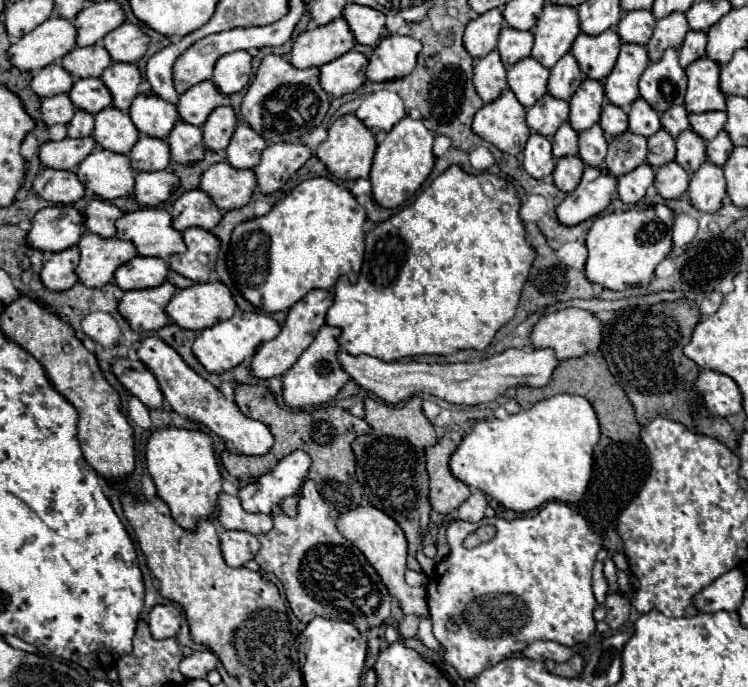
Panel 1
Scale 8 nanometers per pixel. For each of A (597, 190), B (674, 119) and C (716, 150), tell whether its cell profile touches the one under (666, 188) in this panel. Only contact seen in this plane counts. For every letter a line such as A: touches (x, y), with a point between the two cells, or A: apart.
A: apart
B: apart
C: apart

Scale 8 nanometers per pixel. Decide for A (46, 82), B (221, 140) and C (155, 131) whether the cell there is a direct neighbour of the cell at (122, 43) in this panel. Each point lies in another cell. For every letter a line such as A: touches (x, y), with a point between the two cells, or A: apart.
A: apart
B: apart
C: apart

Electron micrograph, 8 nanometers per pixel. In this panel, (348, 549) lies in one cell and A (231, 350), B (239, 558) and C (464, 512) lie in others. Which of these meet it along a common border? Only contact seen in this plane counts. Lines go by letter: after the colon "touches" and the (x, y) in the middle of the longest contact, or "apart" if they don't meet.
A: apart
B: touches (259, 547)
C: apart

